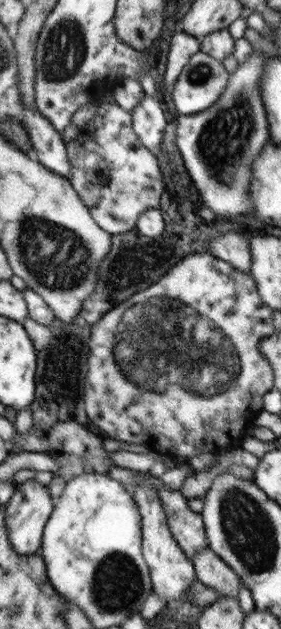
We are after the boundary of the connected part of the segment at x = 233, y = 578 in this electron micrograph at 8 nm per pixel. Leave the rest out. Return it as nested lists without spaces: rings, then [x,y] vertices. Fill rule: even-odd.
[[[210,548],[199,550],[192,561],[198,581],[216,589],[219,596],[238,598],[241,578]]]

